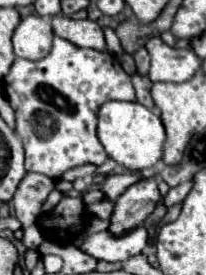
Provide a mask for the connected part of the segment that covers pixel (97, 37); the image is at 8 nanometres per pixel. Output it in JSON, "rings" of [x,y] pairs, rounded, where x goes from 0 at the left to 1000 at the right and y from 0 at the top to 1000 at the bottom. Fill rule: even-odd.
{"rings":[[[257,58],[248,65],[257,116],[393,175],[451,175],[451,182],[510,182],[500,109],[451,73],[354,73],[325,58]]]}

